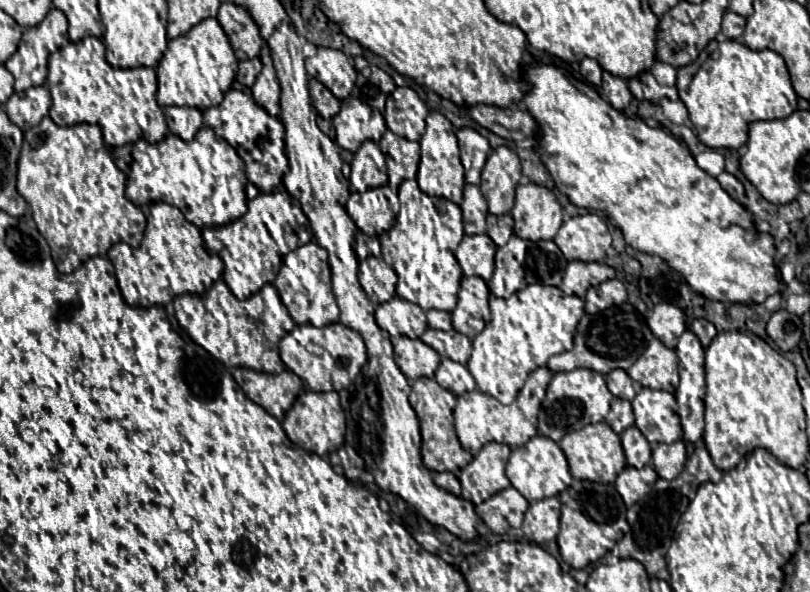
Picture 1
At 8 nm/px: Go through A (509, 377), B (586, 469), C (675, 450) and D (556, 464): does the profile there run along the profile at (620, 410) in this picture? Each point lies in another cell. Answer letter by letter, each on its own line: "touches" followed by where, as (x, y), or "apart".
A: apart
B: touches (611, 428)
C: apart
D: apart

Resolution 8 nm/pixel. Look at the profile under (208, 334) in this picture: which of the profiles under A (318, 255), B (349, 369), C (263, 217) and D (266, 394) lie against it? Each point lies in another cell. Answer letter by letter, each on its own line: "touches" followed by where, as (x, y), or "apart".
A: touches (283, 304)
B: touches (278, 346)
C: touches (236, 296)
D: touches (258, 369)

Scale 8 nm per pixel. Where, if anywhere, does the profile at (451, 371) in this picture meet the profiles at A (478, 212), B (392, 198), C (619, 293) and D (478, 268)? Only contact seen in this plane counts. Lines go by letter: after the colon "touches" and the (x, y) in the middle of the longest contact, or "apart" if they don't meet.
A: apart
B: apart
C: apart
D: apart

